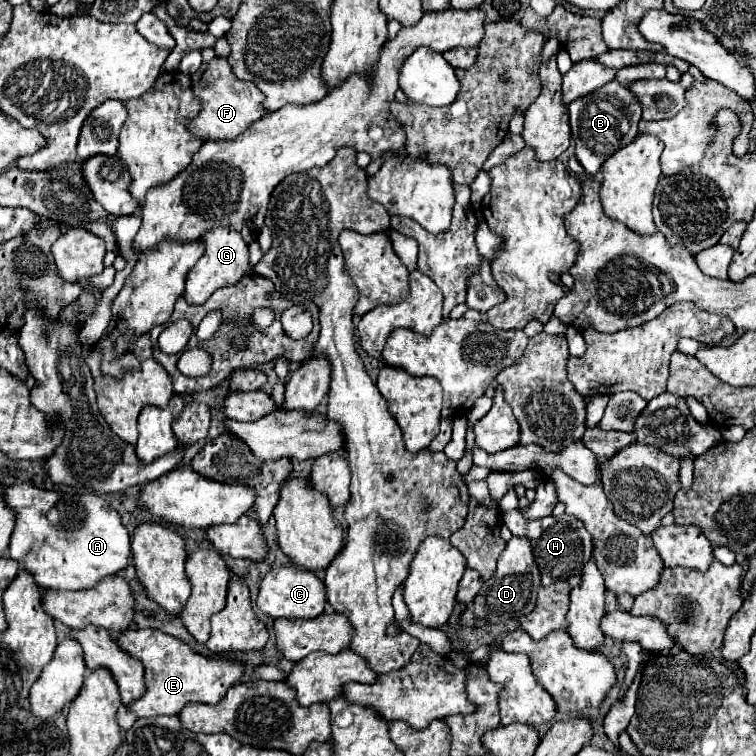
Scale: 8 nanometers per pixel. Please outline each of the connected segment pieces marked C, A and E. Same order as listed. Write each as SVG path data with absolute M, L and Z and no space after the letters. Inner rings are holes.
M272 567L264 579L260 581L260 593L258 593L258 609L272 617L284 617L284 619L312 619L314 615L320 615L326 605L326 591L322 579L308 571L308 569L296 569L296 567Z
M28 483L12 485L4 489L6 503L16 511L16 527L12 533L8 555L20 563L22 569L28 569L36 583L46 589L58 589L58 591L80 591L80 589L92 589L102 579L116 575L118 571L126 569L130 563L130 533L122 525L120 515L108 505L106 499L102 499L96 493L84 493L84 495L70 495L70 493L58 493L48 489L38 489Z
M128 629L118 639L120 647L136 659L142 659L146 667L146 685L148 691L142 699L134 701L132 709L138 717L156 717L156 715L178 715L186 703L218 703L224 699L226 691L240 681L244 675L246 663L234 659L210 659L196 653L192 647L180 639L166 635L158 629Z

